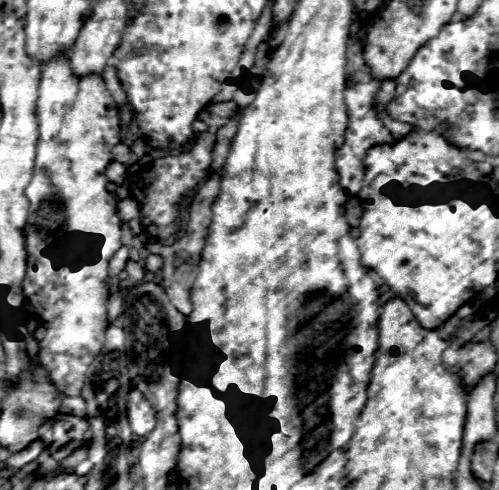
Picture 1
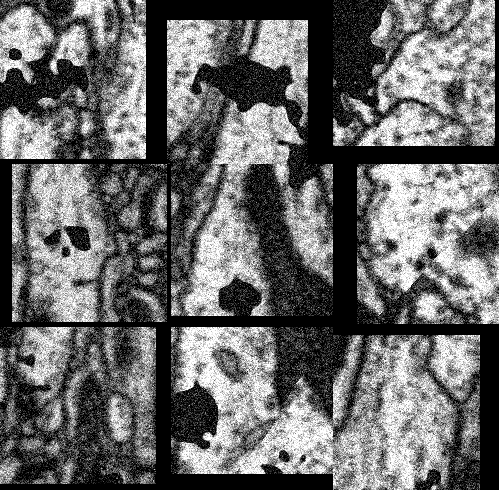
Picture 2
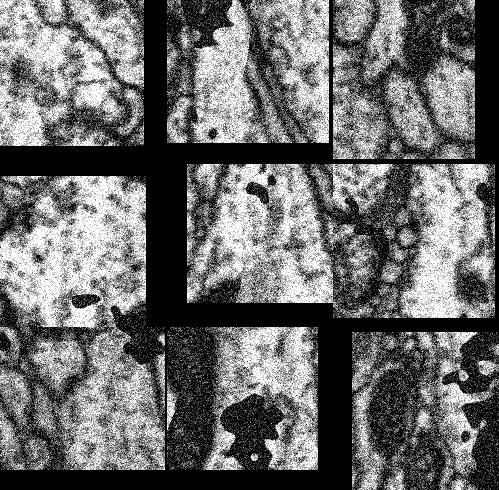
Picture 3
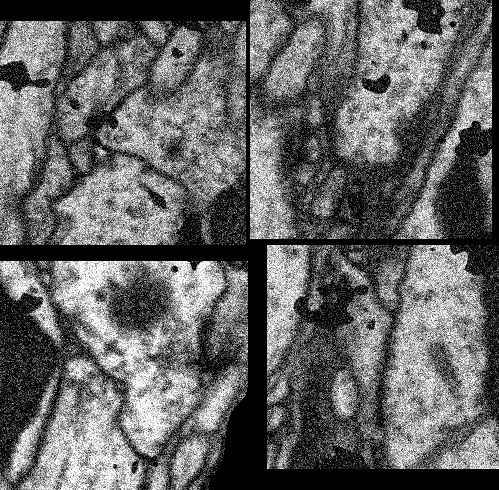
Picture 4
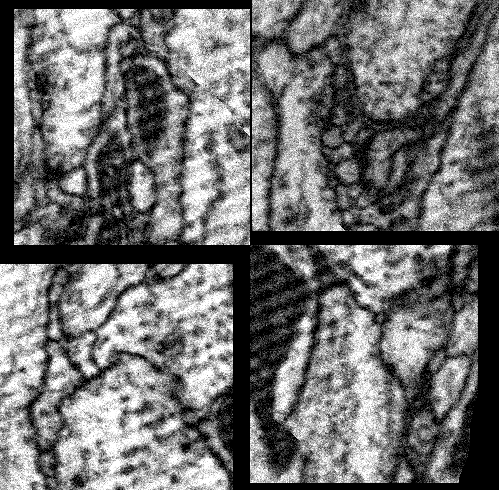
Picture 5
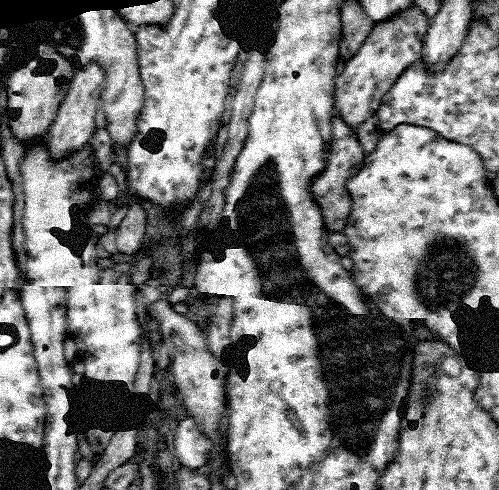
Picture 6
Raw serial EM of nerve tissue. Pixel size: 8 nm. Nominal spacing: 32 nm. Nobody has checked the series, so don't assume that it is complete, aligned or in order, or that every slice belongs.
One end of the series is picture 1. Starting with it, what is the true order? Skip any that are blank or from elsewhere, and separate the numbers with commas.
1, 3, 5, 2, 4, 6

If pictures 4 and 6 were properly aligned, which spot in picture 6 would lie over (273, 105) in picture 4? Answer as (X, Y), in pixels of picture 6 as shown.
(64, 148)

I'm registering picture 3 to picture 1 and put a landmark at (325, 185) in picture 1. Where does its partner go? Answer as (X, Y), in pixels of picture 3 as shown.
(230, 187)

